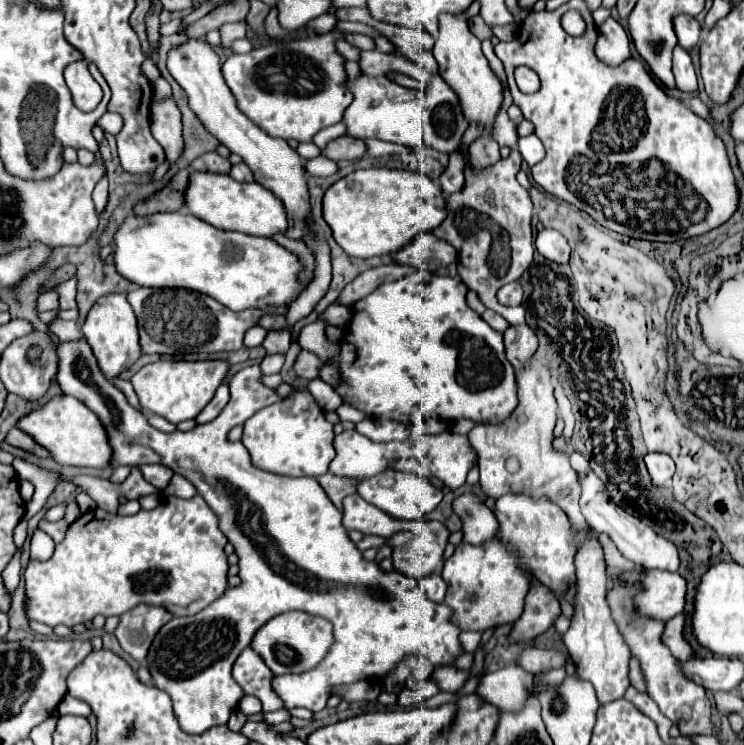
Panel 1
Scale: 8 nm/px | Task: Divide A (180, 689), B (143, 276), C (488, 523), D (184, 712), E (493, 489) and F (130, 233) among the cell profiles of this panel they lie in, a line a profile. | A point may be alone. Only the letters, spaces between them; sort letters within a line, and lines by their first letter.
A D
B F
C
E

